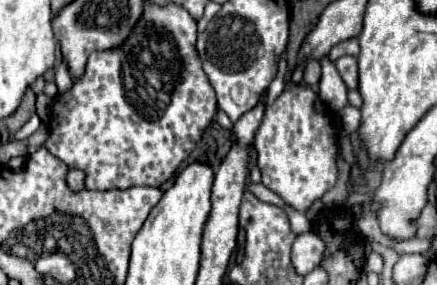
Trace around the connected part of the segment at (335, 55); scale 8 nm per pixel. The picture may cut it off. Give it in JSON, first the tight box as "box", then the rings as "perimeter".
{"box":[328,38,360,62],"perimeter":[[[351,38],[334,46],[330,50],[328,56],[332,62],[336,62],[344,54],[358,56],[359,52],[360,46],[358,40],[356,38]]]}

